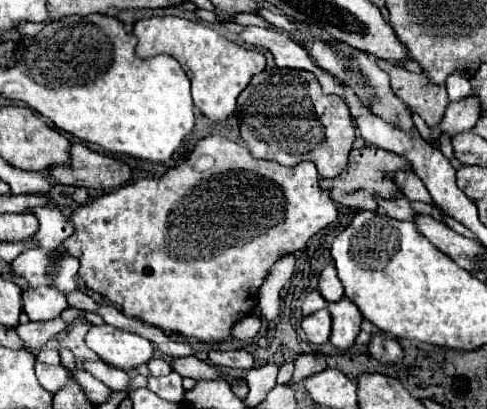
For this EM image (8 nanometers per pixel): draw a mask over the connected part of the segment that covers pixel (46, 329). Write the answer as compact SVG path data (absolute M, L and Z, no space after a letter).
M58 317L52 321L44 321L44 323L26 323L26 325L18 325L16 333L22 337L24 349L26 351L38 351L46 345L46 341L50 341L52 337L56 337L60 331L64 331L68 325Z

